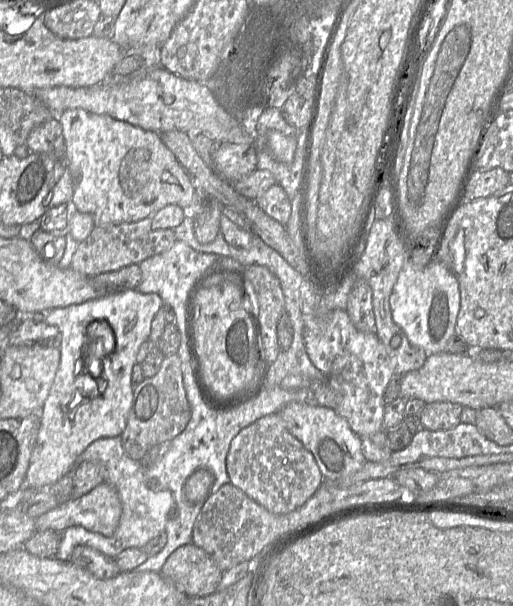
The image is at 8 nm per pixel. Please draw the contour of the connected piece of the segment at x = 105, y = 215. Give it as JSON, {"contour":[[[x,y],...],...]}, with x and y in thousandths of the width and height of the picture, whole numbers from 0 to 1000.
{"contour":[[[158,178],[131,180],[111,196],[121,206],[127,231],[127,272],[142,295],[136,340],[144,347],[179,355],[185,373],[271,365],[294,358],[331,337],[351,340],[376,361],[392,345],[396,322],[378,307],[341,256],[318,236],[310,219]]]}

